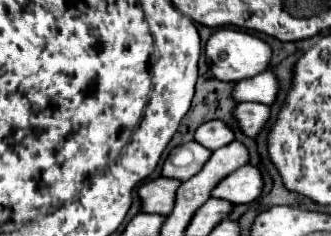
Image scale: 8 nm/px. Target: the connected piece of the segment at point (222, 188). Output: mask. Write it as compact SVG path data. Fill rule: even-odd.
M247 164L231 172L231 176L223 178L223 182L219 182L215 190L211 190L211 196L233 204L249 204L261 194L261 188L263 188L263 180L259 170Z

